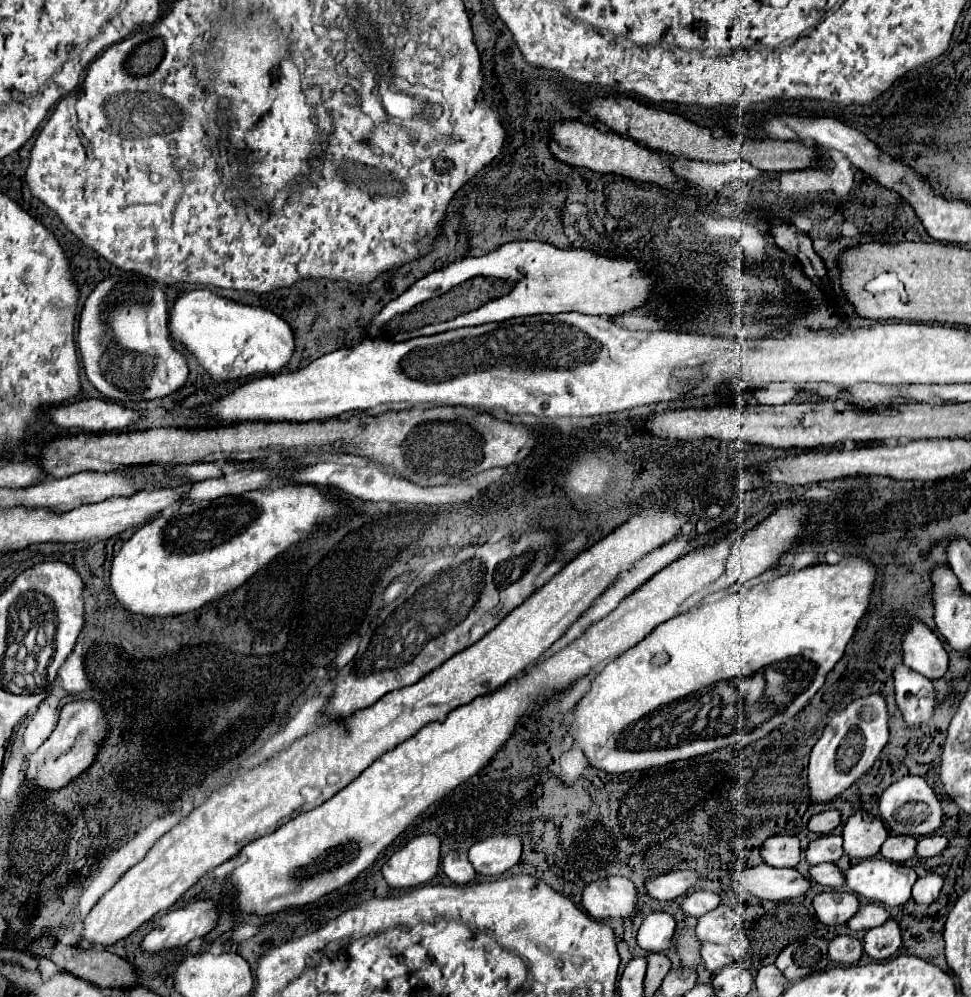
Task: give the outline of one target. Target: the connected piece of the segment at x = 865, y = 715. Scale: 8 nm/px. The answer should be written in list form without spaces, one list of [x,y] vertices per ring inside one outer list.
[[[870,694],[848,704],[842,712],[828,720],[824,734],[814,744],[808,764],[808,796],[812,806],[822,806],[846,792],[858,778],[862,778],[882,748],[888,742],[888,712],[886,700],[880,694]]]

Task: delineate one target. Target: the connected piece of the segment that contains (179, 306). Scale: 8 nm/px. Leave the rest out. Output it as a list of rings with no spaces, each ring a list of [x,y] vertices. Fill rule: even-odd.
[[[200,288],[186,292],[174,302],[170,332],[198,358],[214,380],[236,380],[252,374],[280,372],[294,352],[292,330],[274,312],[240,304]]]

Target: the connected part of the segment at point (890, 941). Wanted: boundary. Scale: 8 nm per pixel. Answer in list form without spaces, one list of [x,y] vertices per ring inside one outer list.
[[[888,920],[882,926],[870,928],[862,940],[864,952],[870,954],[874,960],[886,960],[896,954],[896,950],[902,944],[900,938],[900,928],[894,920]]]

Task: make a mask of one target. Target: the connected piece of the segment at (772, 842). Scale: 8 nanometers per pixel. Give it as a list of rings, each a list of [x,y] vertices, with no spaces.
[[[776,834],[768,838],[762,846],[762,856],[766,864],[776,868],[796,868],[800,864],[800,840],[788,834]]]

